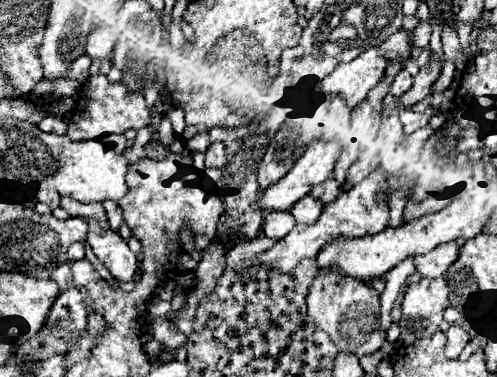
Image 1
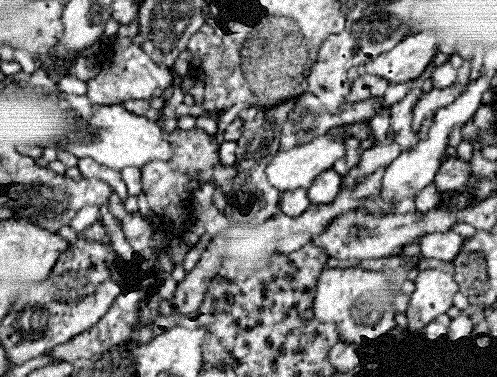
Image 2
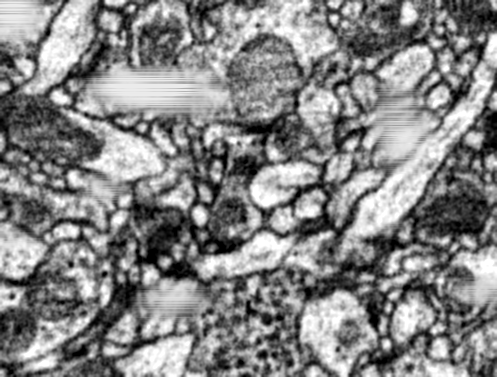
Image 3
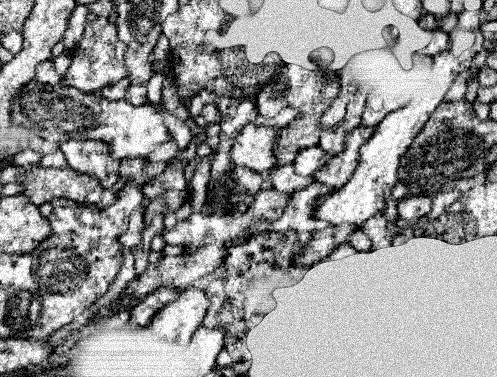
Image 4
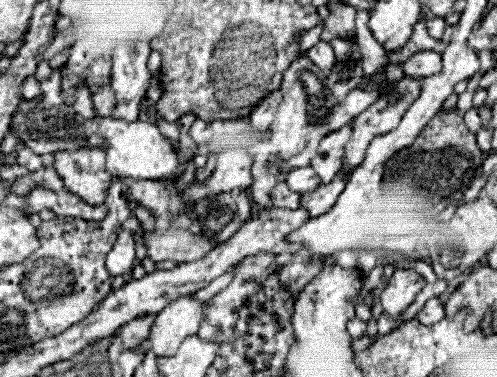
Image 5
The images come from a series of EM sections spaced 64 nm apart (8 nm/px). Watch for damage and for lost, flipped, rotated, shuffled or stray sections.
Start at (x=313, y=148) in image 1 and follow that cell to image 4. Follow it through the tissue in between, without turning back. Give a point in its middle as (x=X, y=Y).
(x=253, y=149)

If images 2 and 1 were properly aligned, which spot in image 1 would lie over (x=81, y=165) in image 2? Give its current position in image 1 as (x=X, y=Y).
(x=62, y=204)

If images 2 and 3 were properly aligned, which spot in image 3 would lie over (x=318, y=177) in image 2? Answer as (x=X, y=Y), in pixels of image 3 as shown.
(x=305, y=194)

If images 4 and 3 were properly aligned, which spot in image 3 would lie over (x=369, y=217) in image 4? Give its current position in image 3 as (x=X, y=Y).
(x=366, y=266)

